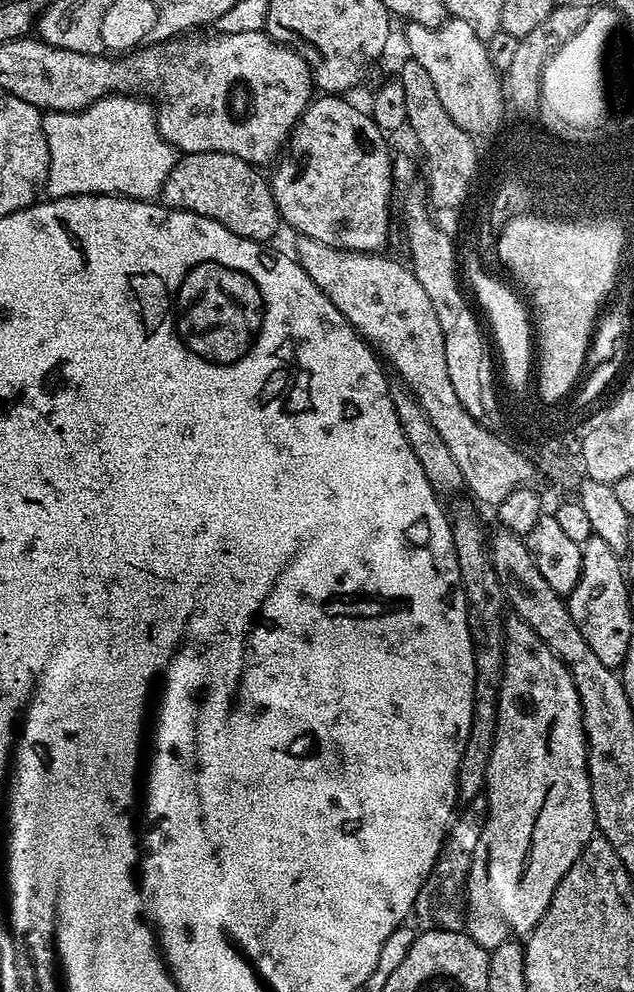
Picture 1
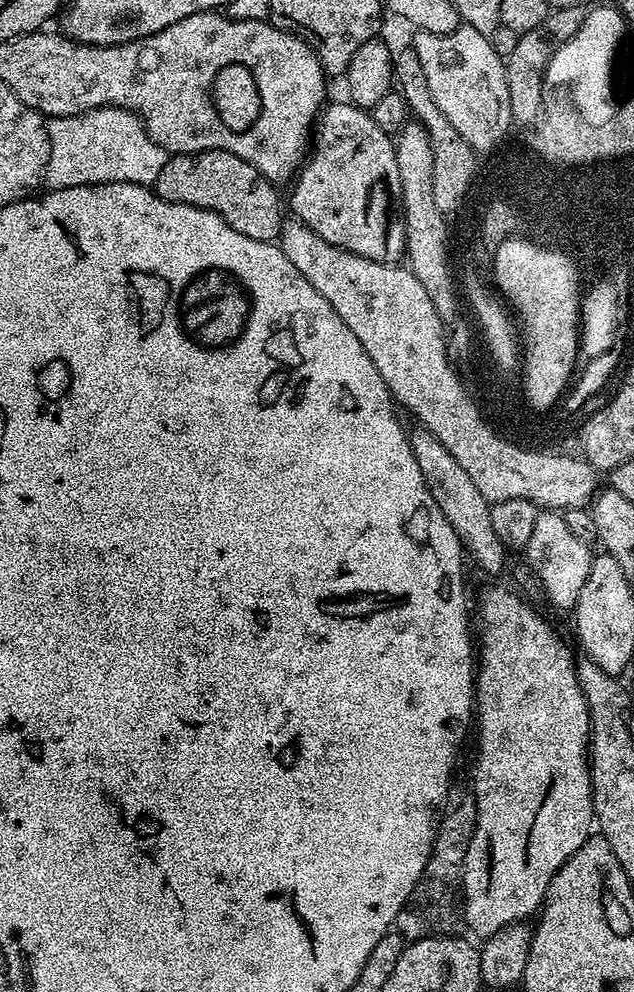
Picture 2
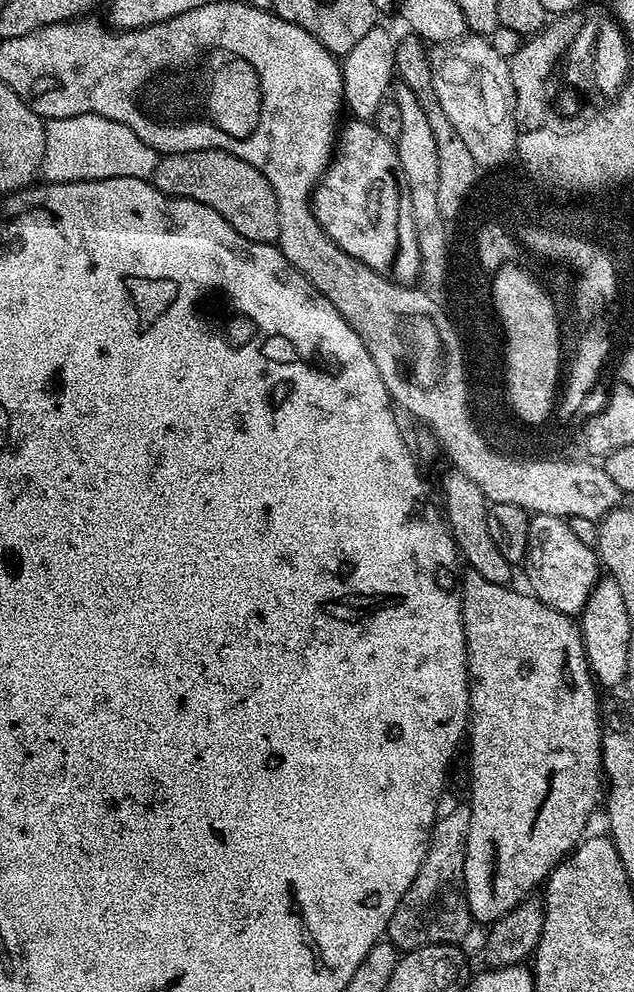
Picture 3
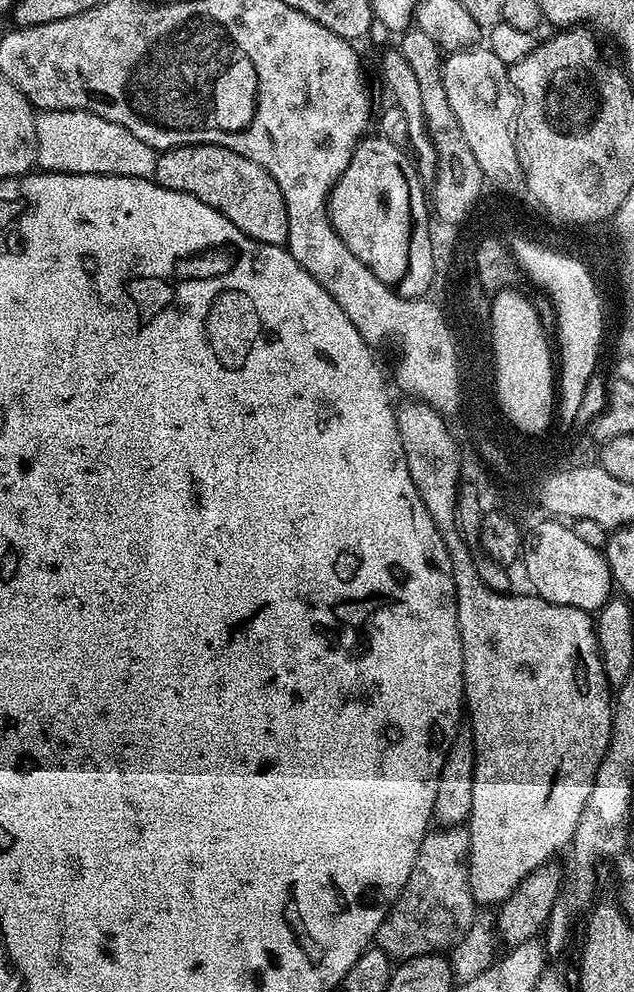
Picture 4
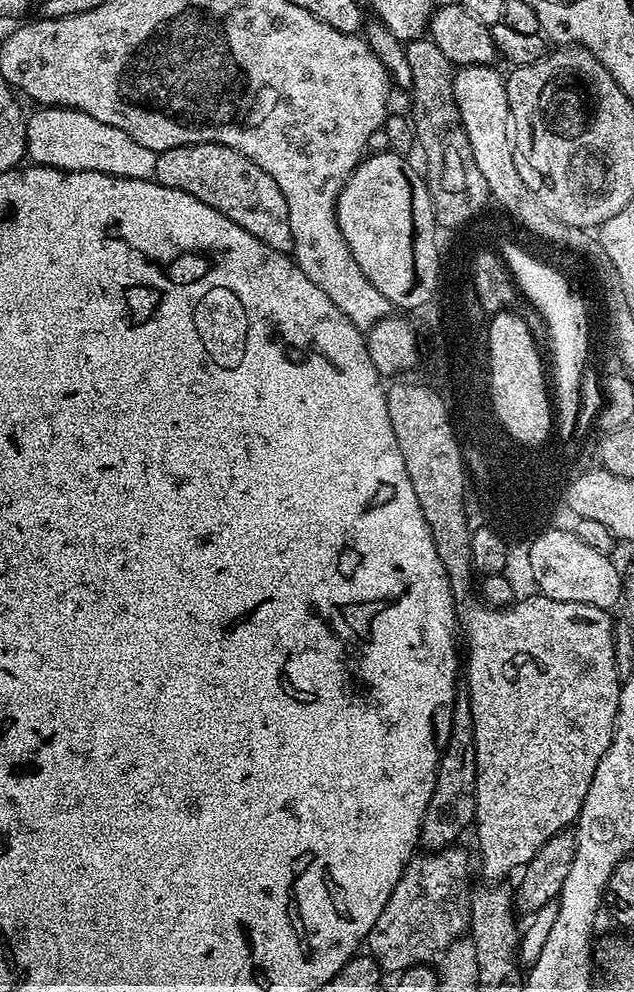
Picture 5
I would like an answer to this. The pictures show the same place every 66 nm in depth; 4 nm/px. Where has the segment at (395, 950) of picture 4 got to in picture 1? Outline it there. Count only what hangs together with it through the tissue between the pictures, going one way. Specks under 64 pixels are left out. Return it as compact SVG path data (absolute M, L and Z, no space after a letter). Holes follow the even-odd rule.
M481 794L463 805L462 811L453 819L448 830L448 838L444 841L444 849L432 867L432 874L426 878L422 890L418 890L414 920L421 924L421 929L459 932L465 927L468 867L472 864L474 846L478 846L478 838L484 829L484 818L487 815L488 798L487 795Z

